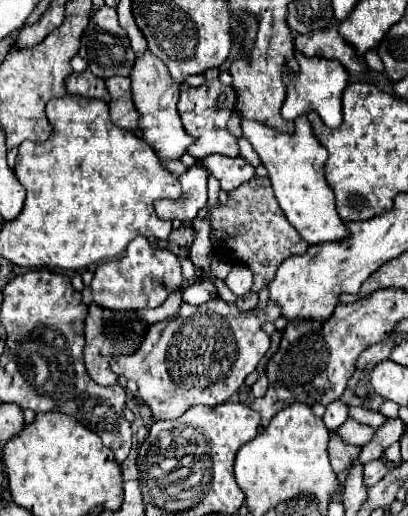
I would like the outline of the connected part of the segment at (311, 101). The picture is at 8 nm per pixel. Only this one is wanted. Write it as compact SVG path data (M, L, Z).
M295 53L295 61L299 63L299 71L285 69L285 73L283 73L283 83L285 83L285 91L287 91L287 97L281 105L283 119L293 121L295 117L309 113L313 109L319 113L319 117L323 119L323 123L327 127L331 127L331 129L339 127L343 121L341 95L349 83L347 69L343 69L343 65L339 61L325 59L325 57L305 57L303 53Z

